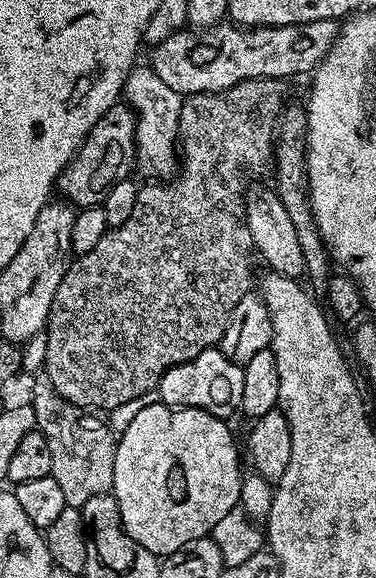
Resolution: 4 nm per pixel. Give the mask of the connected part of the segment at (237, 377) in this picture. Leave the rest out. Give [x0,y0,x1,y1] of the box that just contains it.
[158,347,245,418]

